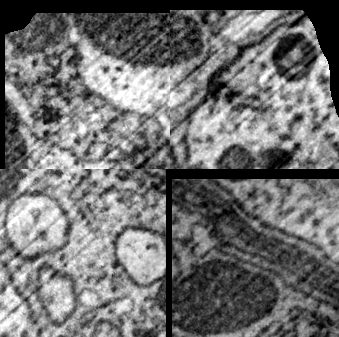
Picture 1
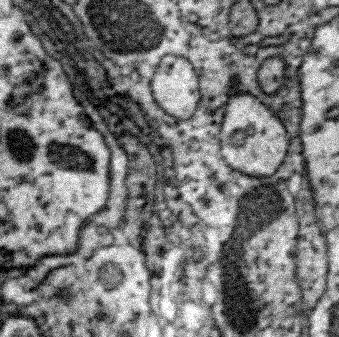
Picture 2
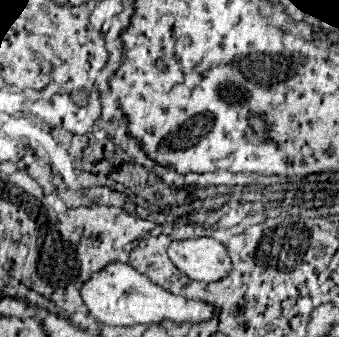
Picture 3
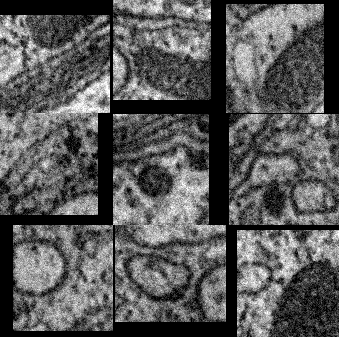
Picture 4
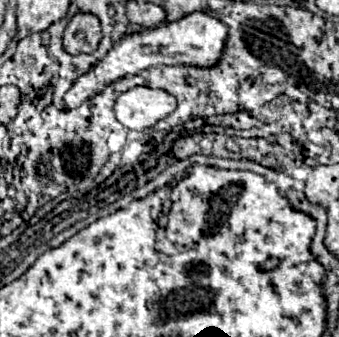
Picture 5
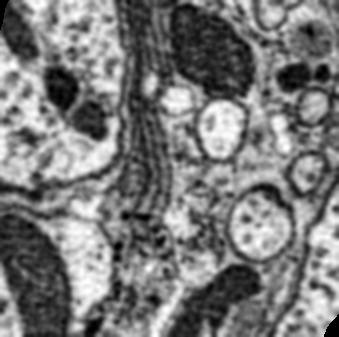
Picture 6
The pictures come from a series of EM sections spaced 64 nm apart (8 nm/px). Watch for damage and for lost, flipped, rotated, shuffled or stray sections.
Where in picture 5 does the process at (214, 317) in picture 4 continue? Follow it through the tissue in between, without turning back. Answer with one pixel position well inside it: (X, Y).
(197, 40)

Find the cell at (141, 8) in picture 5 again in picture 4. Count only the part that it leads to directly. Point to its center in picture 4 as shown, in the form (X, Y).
(159, 278)

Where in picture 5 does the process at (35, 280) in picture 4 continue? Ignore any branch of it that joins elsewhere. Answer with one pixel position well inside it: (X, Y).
(142, 108)

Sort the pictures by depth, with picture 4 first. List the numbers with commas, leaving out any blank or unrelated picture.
4, 1, 6, 2, 3, 5

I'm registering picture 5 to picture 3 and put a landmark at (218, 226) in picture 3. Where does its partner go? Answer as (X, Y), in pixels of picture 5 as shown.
(143, 147)

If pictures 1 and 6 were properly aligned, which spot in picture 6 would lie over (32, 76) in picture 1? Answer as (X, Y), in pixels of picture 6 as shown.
(130, 334)

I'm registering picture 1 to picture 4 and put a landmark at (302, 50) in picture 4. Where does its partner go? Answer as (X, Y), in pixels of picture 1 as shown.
(152, 51)

